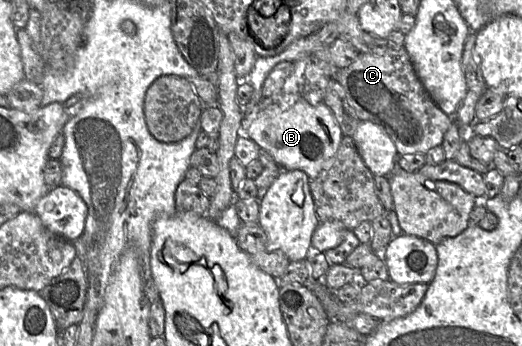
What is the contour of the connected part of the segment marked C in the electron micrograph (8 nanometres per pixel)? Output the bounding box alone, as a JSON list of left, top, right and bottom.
[333,46,452,156]

